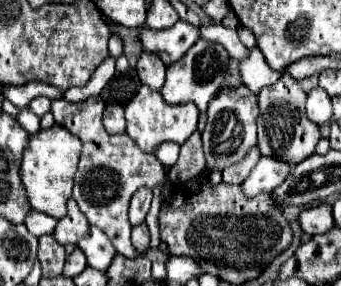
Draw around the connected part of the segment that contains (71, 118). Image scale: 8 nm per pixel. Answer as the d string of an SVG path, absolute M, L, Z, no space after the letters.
M99 96L87 98L83 102L71 104L67 100L53 100L51 102L51 112L55 116L55 124L67 128L71 134L75 134L83 148L81 148L81 158L75 174L75 184L73 184L73 198L79 204L79 210L87 216L87 220L95 226L99 226L113 242L115 250L133 258L133 256L147 256L151 262L167 262L169 256L161 254L159 248L148 249L147 252L139 254L131 243L132 227L127 220L127 208L133 192L139 186L149 186L153 188L165 178L165 168L163 164L153 156L143 152L127 134L123 136L111 136L105 132L101 124L105 102Z

